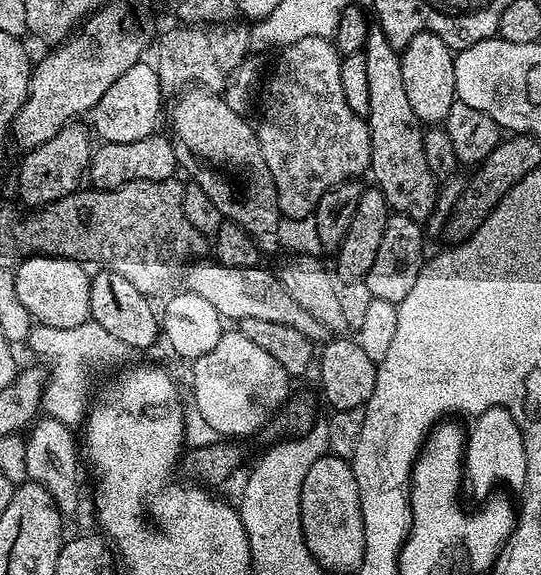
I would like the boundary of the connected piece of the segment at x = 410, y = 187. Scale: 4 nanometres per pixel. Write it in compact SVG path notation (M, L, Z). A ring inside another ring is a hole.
M370 28L364 47L369 80L369 134L371 135L371 159L369 169L390 210L402 213L422 223L437 213L439 182L431 167L427 167L425 154L425 129L423 122L411 111L407 91L403 87L403 71L398 50L387 43L387 35L379 28Z

